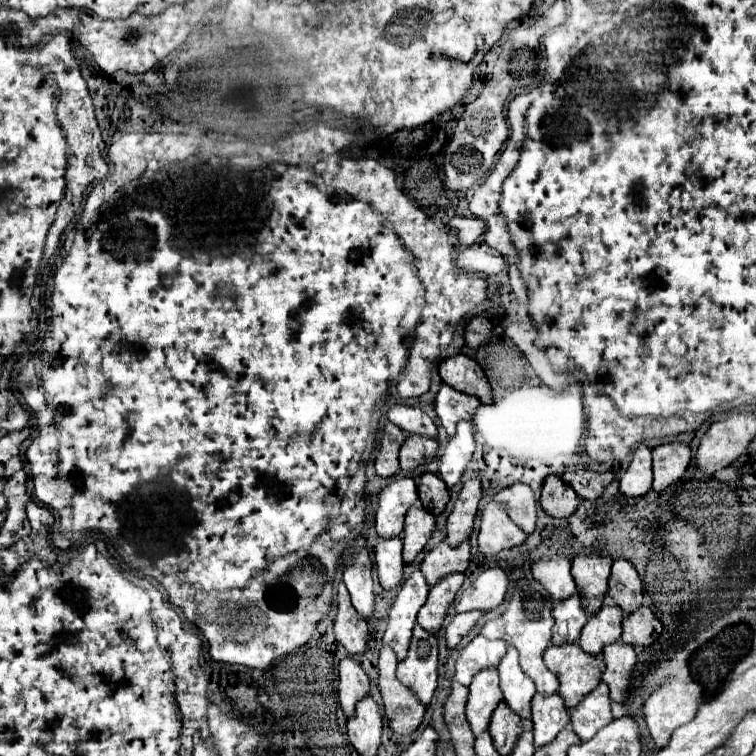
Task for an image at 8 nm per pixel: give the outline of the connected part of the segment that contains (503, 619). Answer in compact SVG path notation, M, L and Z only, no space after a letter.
M520 579L512 599L508 601L508 609L498 619L488 621L482 627L482 635L486 639L502 639L508 645L516 647L520 653L520 667L534 681L536 691L542 695L552 695L558 691L558 679L550 669L546 669L544 659L542 659L552 639L552 625L554 625L552 601L548 593L544 593L544 587L534 579Z

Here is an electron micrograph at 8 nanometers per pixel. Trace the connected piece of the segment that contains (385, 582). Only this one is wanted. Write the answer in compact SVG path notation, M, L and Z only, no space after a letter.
M380 539L376 549L376 571L380 585L384 589L394 589L402 581L404 561L402 561L402 539Z

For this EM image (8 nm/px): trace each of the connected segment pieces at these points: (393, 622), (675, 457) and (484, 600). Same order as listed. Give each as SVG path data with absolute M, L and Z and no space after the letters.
M416 567L392 603L388 629L384 633L384 645L392 647L398 661L404 661L408 653L412 629L416 625L416 615L418 609L424 605L426 597L428 597L428 585L424 581L424 575L420 575Z
M666 443L652 449L654 459L654 487L668 487L678 481L688 463L690 463L690 447L684 443Z
M492 567L480 573L474 585L470 585L462 599L454 603L454 609L470 611L470 609L496 609L508 591L508 575L500 567Z

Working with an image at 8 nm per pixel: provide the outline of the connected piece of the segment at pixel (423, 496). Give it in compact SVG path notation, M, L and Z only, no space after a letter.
M426 473L418 479L418 495L424 509L432 515L440 515L450 499L448 487L444 485L444 481L432 473Z

